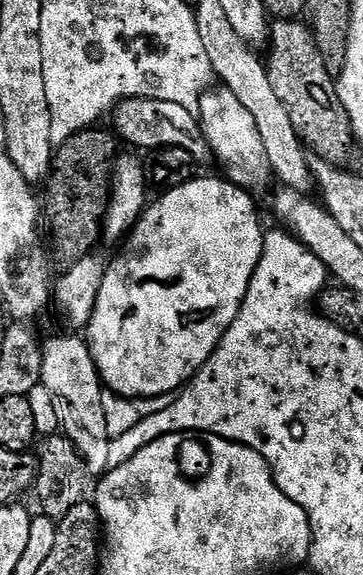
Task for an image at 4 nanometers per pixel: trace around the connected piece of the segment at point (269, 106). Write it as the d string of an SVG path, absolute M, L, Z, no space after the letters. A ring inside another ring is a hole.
M225 23L220 28L202 32L202 42L205 46L206 54L209 55L212 72L218 76L227 85L228 89L233 93L234 97L239 101L240 105L245 109L248 116L250 116L258 129L258 133L264 143L264 147L273 154L273 159L276 164L275 177L284 184L283 187L291 191L308 192L308 187L312 186L311 169L309 161L303 155L304 144L300 139L296 129L293 127L292 117L288 113L288 109L281 99L277 97L277 93L273 91L273 85L268 77L266 64L261 57L257 57L246 45L246 43L238 36L231 25Z

